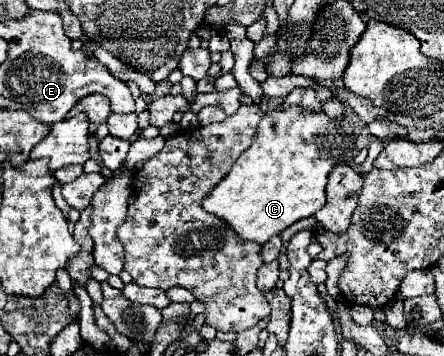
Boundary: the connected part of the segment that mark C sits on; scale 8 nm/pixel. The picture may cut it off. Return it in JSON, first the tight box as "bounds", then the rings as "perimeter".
{"bounds":[203,105,363,245],"perimeter":[[[297,105],[275,109],[261,119],[255,141],[235,161],[229,175],[203,199],[203,207],[225,219],[243,239],[263,245],[295,221],[325,207],[327,177],[335,165],[353,161],[357,153],[355,137],[363,133],[363,127],[363,121],[331,119],[325,113],[301,111]]]}

